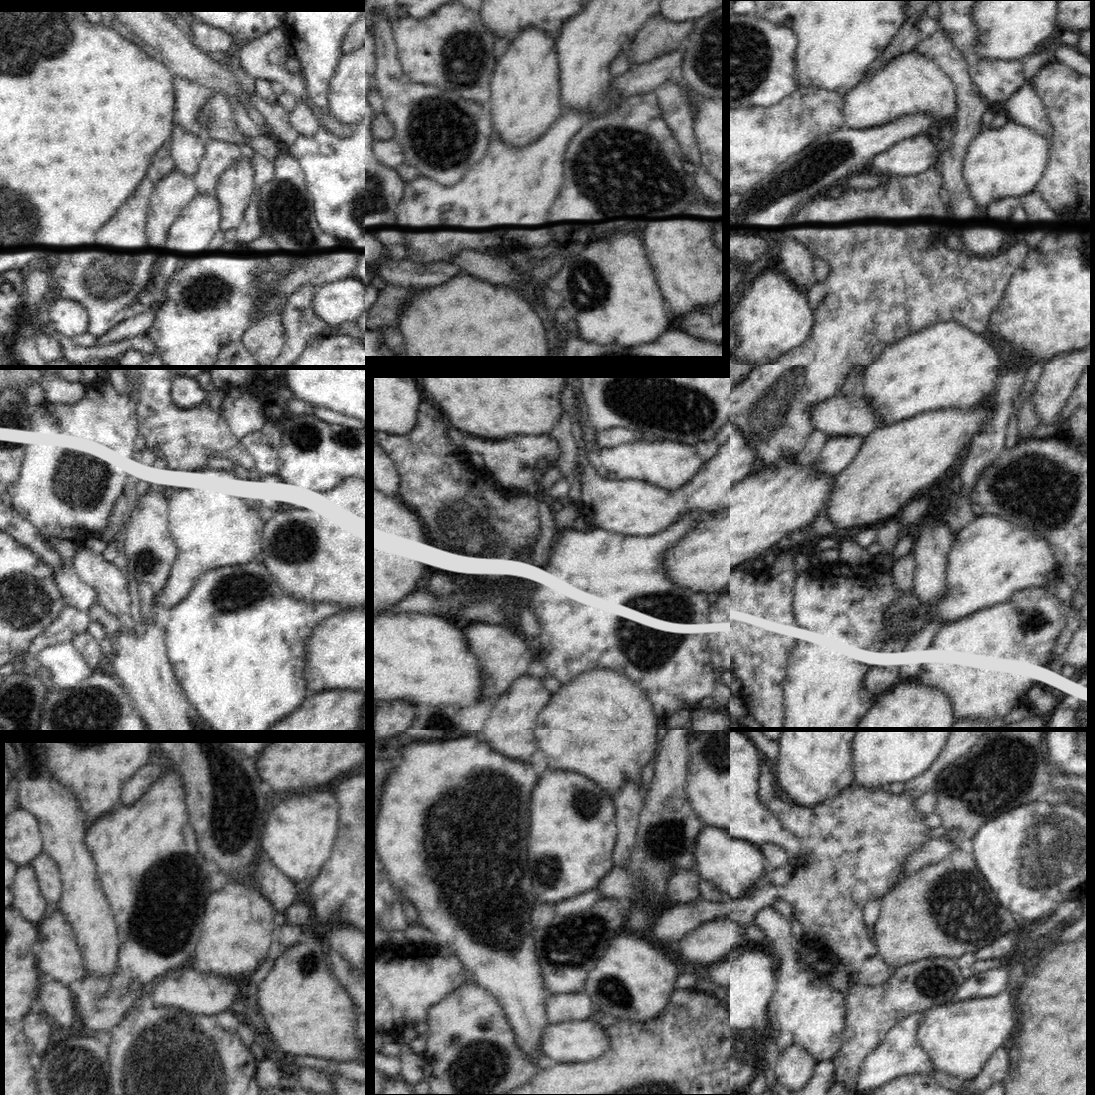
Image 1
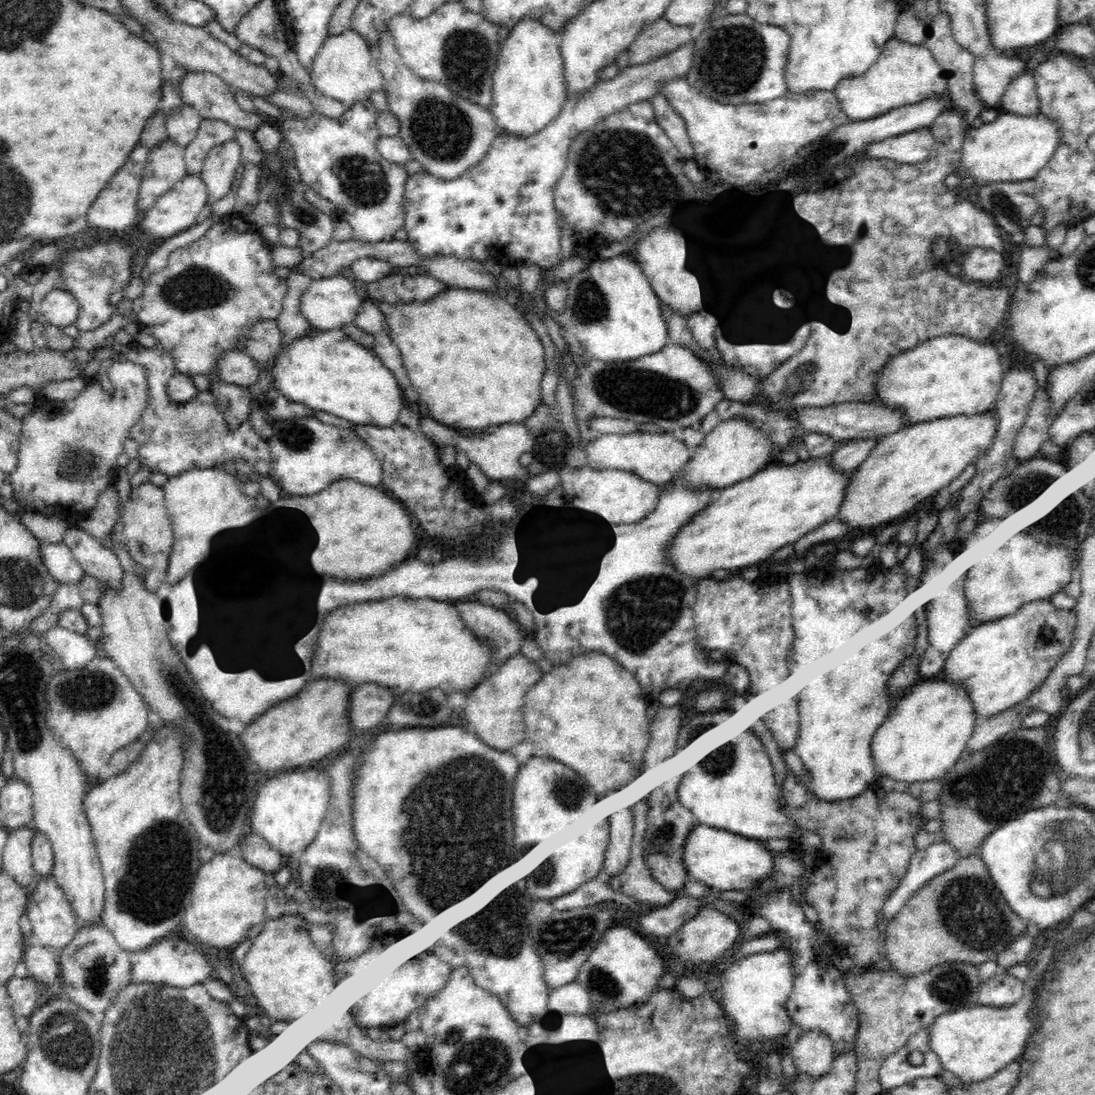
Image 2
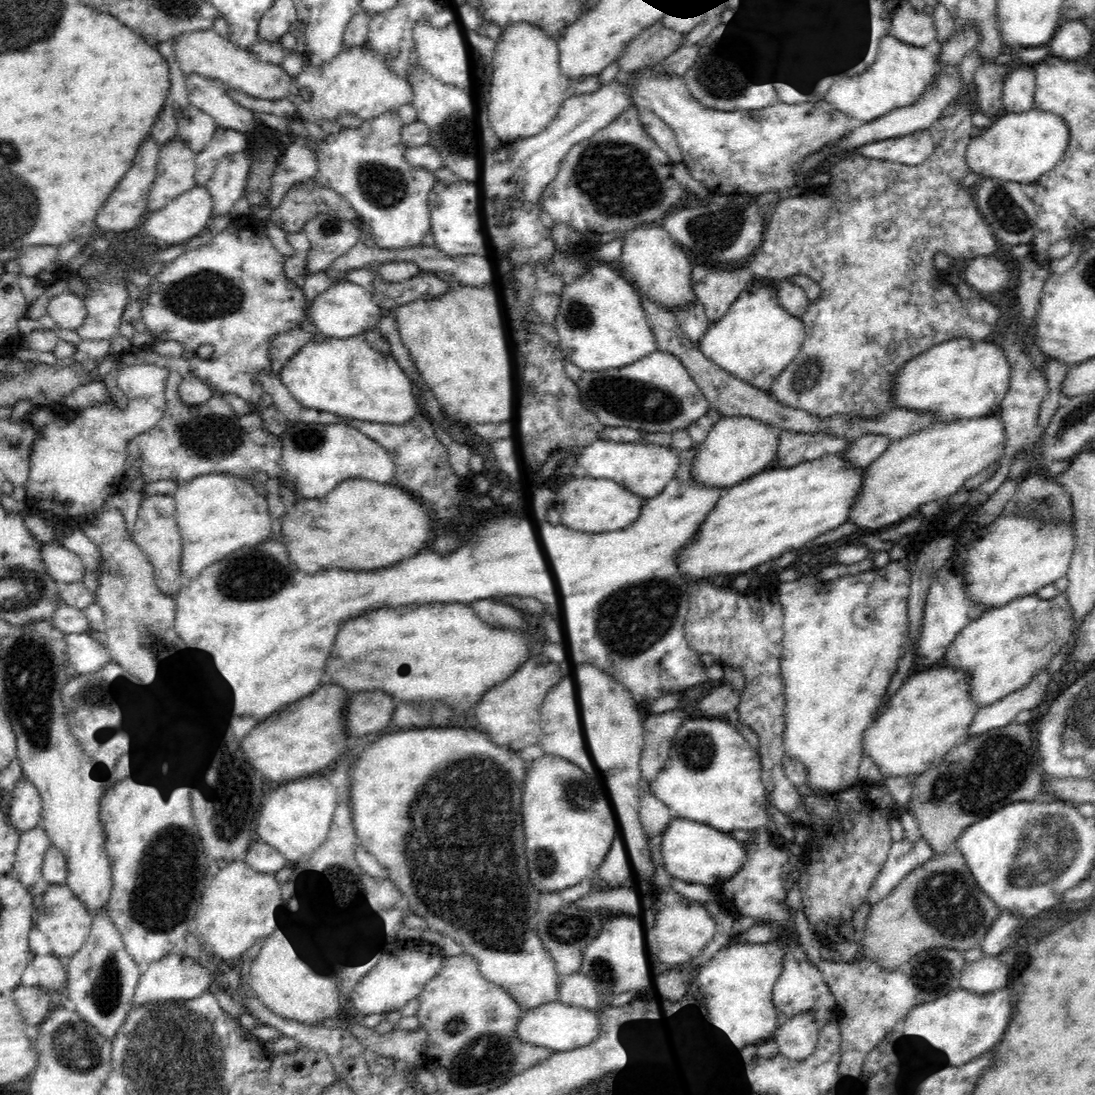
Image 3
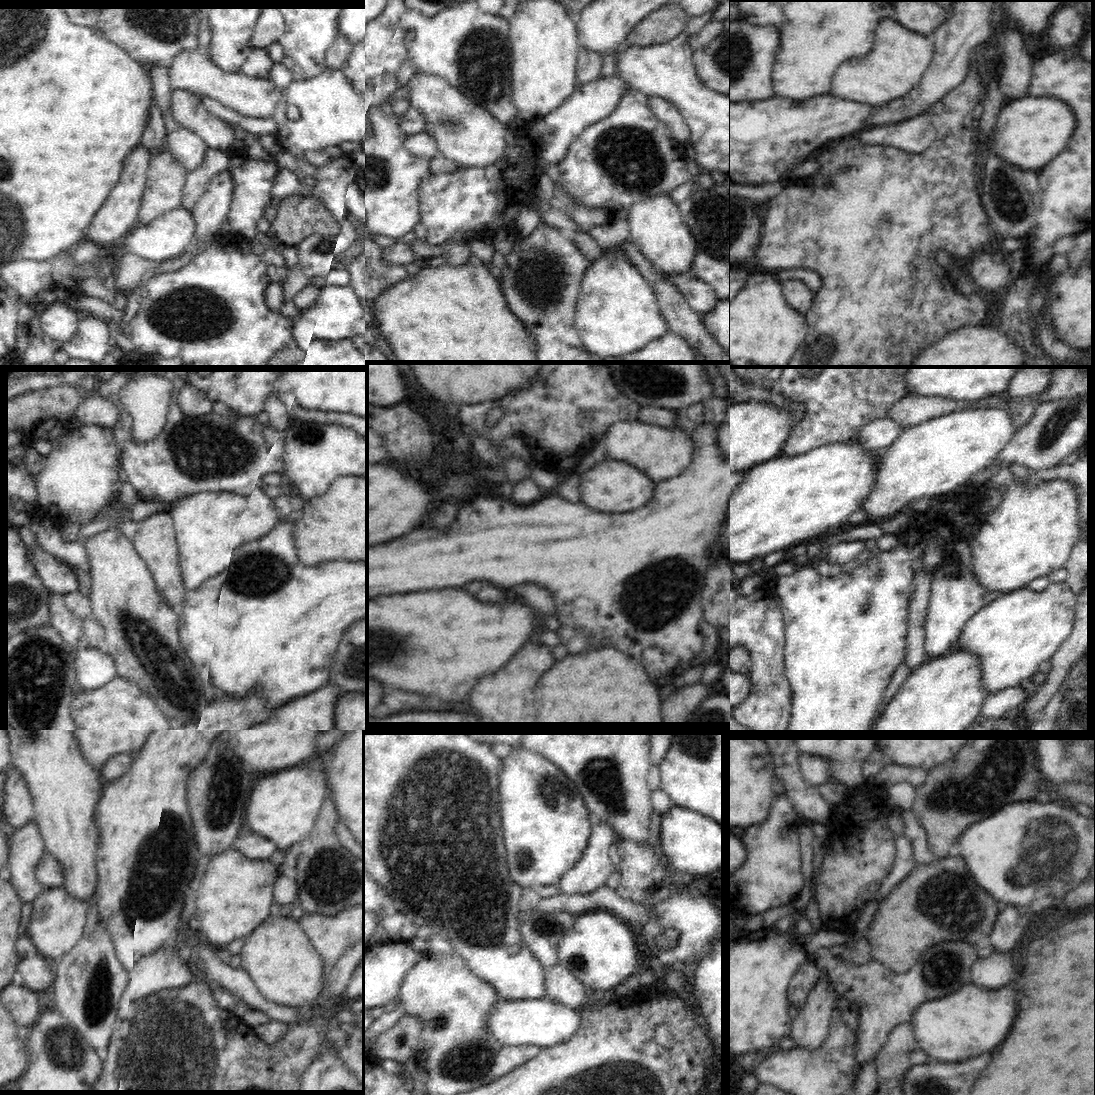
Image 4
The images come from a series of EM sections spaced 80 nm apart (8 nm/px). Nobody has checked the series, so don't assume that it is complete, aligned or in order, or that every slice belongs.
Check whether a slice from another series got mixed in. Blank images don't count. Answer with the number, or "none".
none

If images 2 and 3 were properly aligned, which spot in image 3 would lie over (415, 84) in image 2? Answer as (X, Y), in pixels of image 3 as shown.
(437, 92)

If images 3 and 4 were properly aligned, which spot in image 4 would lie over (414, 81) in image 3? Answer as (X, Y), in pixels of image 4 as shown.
(402, 70)

